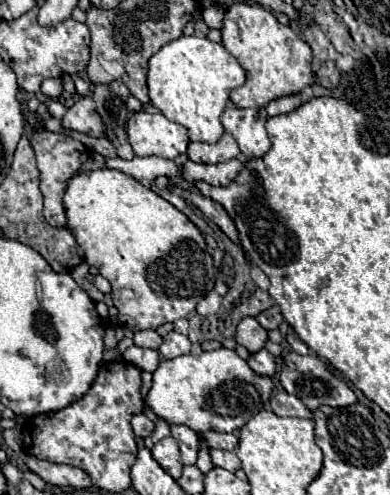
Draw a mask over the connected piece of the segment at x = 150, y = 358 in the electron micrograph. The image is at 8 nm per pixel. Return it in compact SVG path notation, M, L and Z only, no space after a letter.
M133 345L123 353L123 359L137 365L143 371L155 371L159 363L159 353L155 349L143 349L143 347Z

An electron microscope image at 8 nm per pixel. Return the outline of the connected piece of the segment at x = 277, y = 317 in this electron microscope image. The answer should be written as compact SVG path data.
M273 305L273 307L269 307L267 311L263 311L261 315L257 315L257 321L261 323L261 327L263 327L263 329L271 331L271 329L277 329L277 327L281 325L283 317L281 317L279 307L277 307L277 305Z

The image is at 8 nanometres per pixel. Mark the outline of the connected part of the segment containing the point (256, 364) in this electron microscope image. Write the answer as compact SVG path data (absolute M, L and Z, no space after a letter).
M259 349L257 353L253 353L247 359L247 363L259 375L269 375L269 377L275 375L275 359L273 359L273 355L267 349Z

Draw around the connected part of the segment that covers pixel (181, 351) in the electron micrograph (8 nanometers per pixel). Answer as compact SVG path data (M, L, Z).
M169 331L163 337L163 345L159 347L159 353L163 359L173 359L177 355L187 355L191 351L191 341L187 335L181 335L177 331Z

